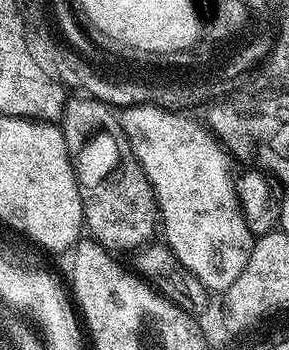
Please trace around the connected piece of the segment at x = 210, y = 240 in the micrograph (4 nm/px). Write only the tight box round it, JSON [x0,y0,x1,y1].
[120,104,256,293]

